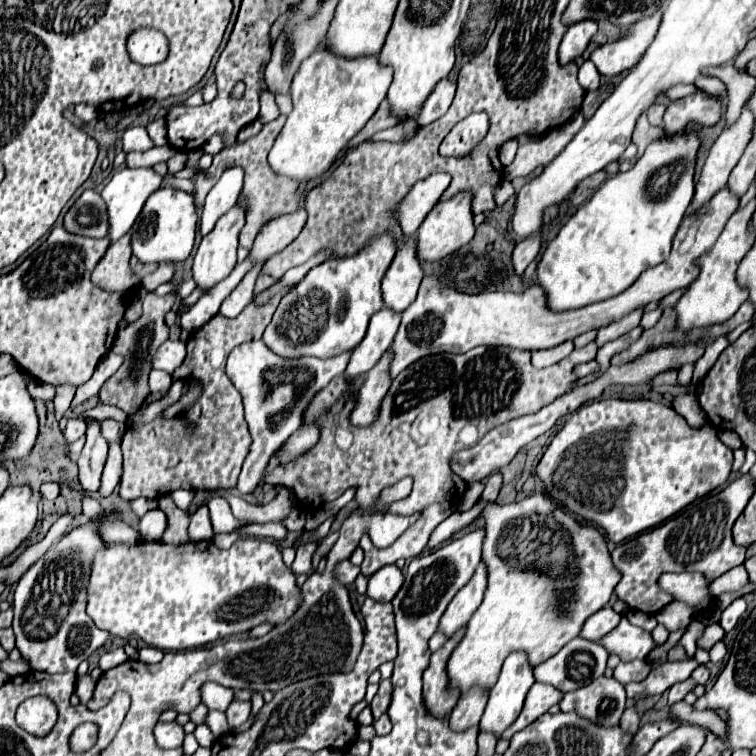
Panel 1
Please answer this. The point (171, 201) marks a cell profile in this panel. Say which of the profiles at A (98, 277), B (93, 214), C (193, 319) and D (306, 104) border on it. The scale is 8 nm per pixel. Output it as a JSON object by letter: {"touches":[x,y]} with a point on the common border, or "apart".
{"A":{"touches":[130,243]},"B":"apart","C":"apart","D":"apart"}

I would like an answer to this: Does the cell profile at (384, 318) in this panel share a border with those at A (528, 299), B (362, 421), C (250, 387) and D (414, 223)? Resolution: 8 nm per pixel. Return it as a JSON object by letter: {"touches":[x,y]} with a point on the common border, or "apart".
{"A":{"touches":[396,333]},"B":{"touches":[378,361]},"C":{"touches":[347,363]},"D":"apart"}

